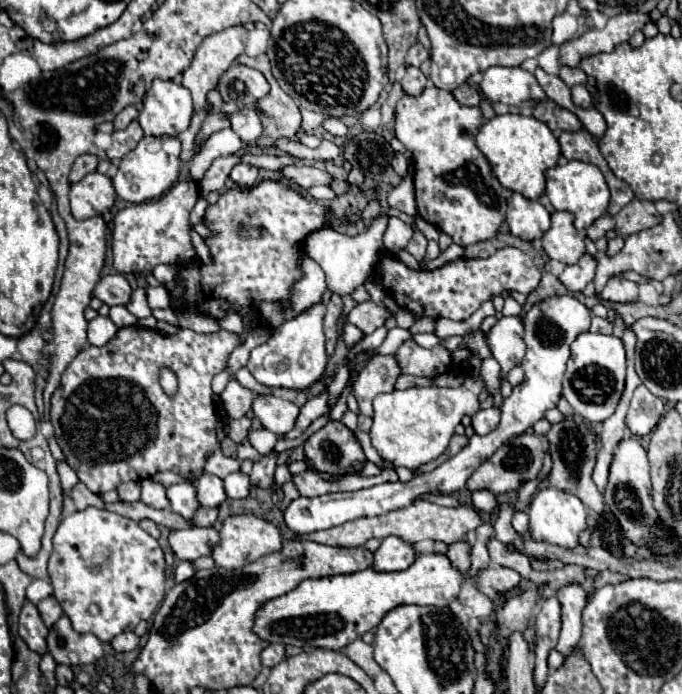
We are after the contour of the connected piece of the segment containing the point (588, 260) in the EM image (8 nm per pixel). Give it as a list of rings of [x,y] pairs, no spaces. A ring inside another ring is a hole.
[[[586,252],[586,254],[580,258],[580,262],[576,262],[574,266],[566,266],[566,268],[564,268],[564,272],[560,274],[562,284],[564,284],[570,292],[582,292],[584,286],[594,280],[596,264],[598,264],[598,258]]]

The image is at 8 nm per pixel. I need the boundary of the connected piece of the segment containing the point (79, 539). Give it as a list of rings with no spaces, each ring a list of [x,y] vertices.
[[[86,508],[60,522],[48,574],[54,596],[74,630],[90,632],[102,642],[148,620],[166,594],[166,560],[158,540],[134,520],[110,510]]]

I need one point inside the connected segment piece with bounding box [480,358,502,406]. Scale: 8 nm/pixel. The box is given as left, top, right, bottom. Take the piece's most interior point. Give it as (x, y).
(490, 368)

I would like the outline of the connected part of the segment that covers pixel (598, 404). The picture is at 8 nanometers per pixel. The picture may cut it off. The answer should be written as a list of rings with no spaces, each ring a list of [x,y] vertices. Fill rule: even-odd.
[[[584,332],[572,344],[572,356],[568,360],[568,370],[564,376],[562,396],[570,402],[578,416],[598,424],[610,418],[618,406],[618,400],[624,392],[626,380],[626,352],[622,338],[614,334],[594,334]]]

